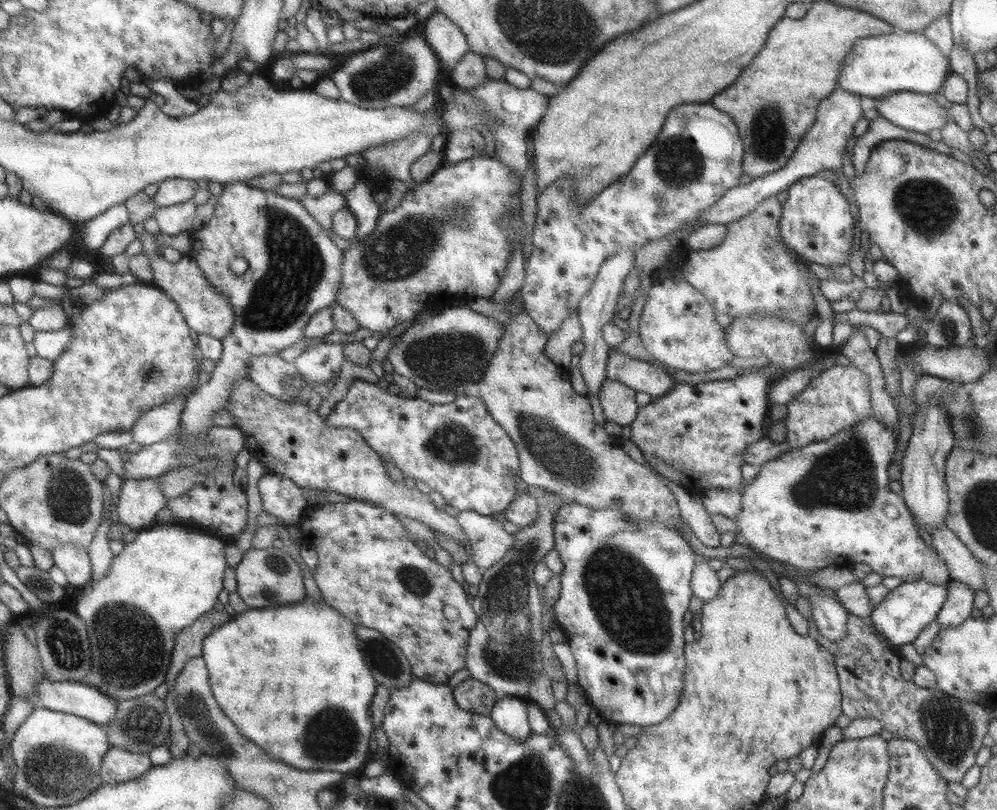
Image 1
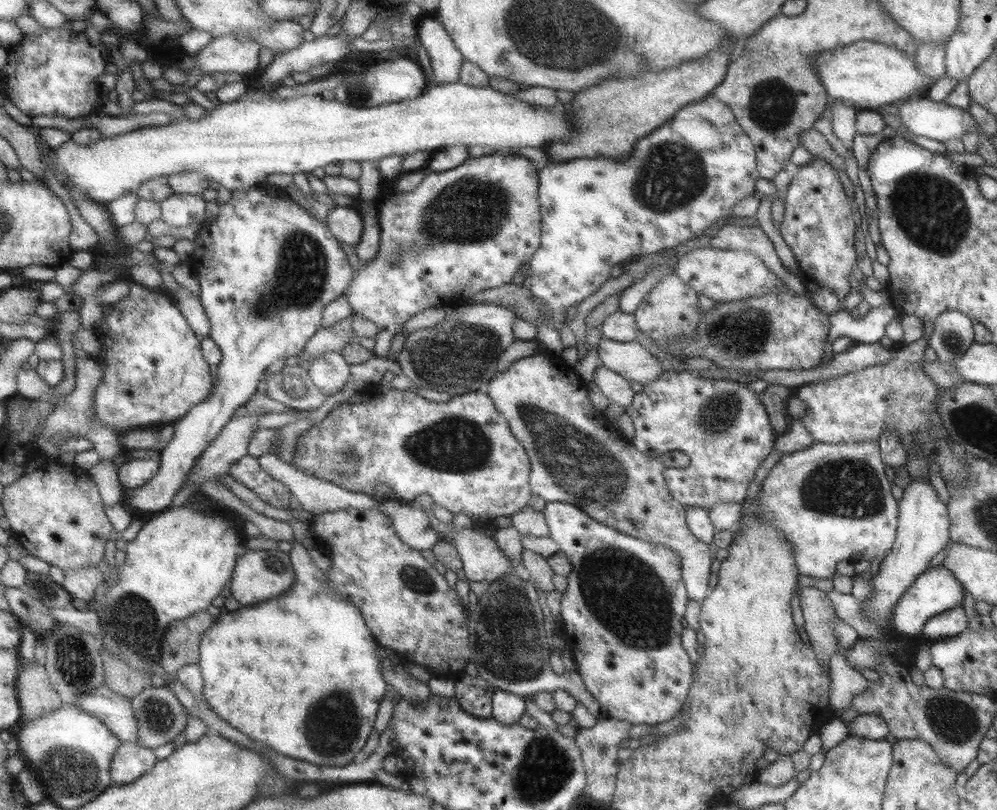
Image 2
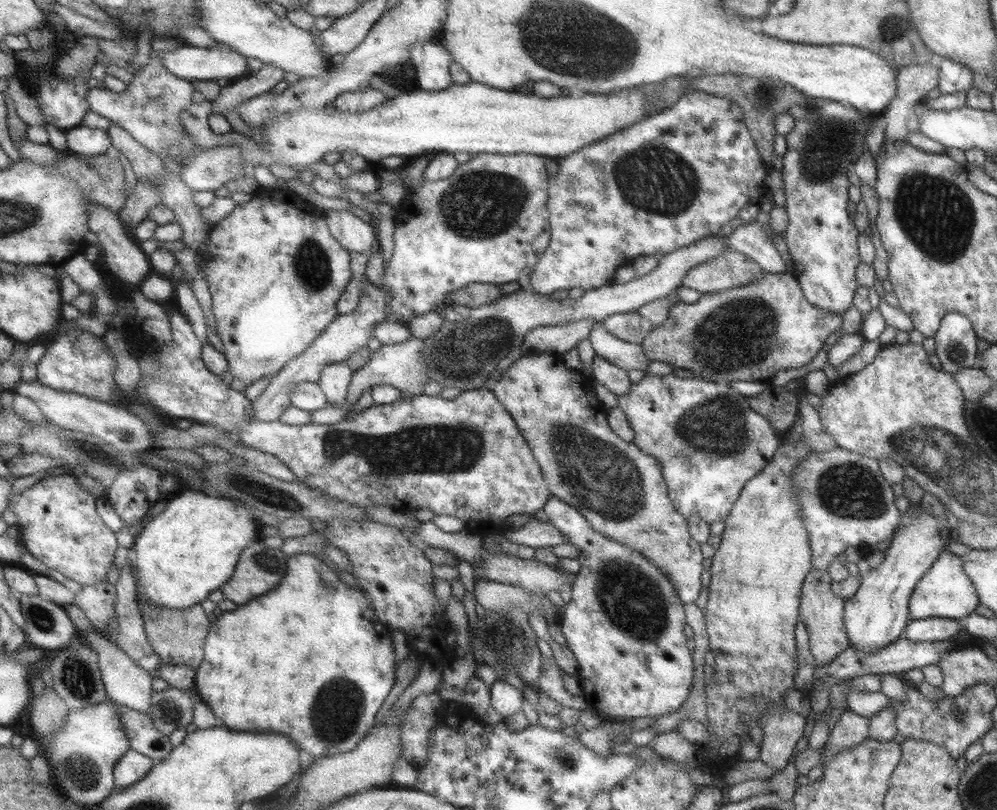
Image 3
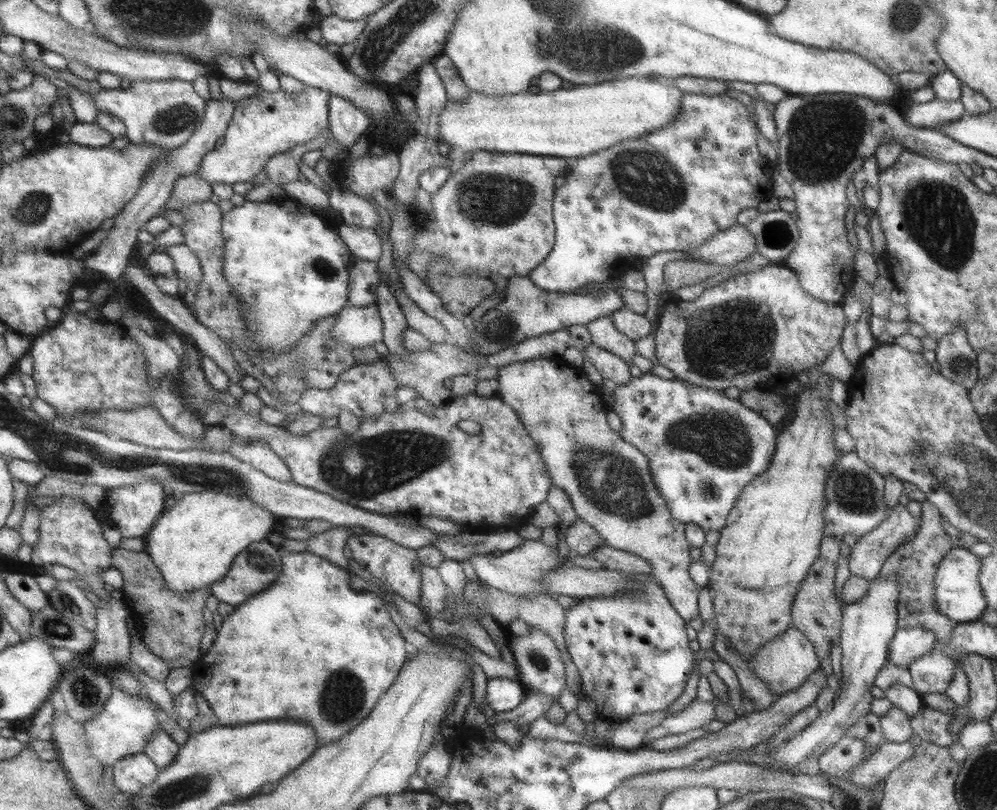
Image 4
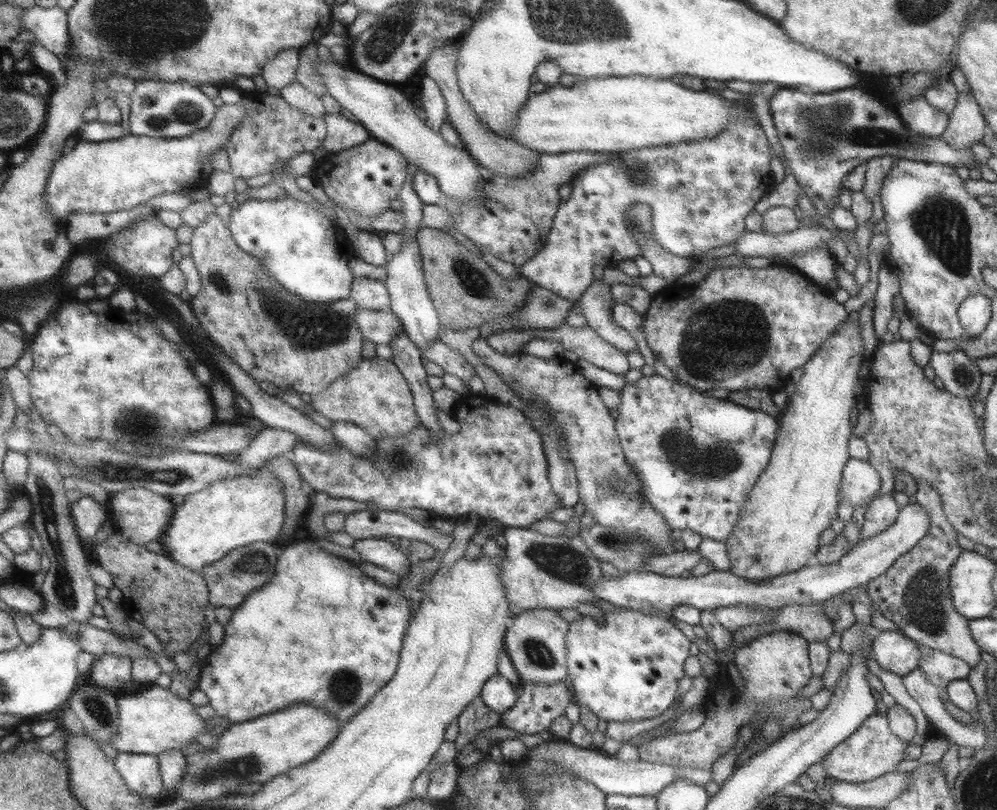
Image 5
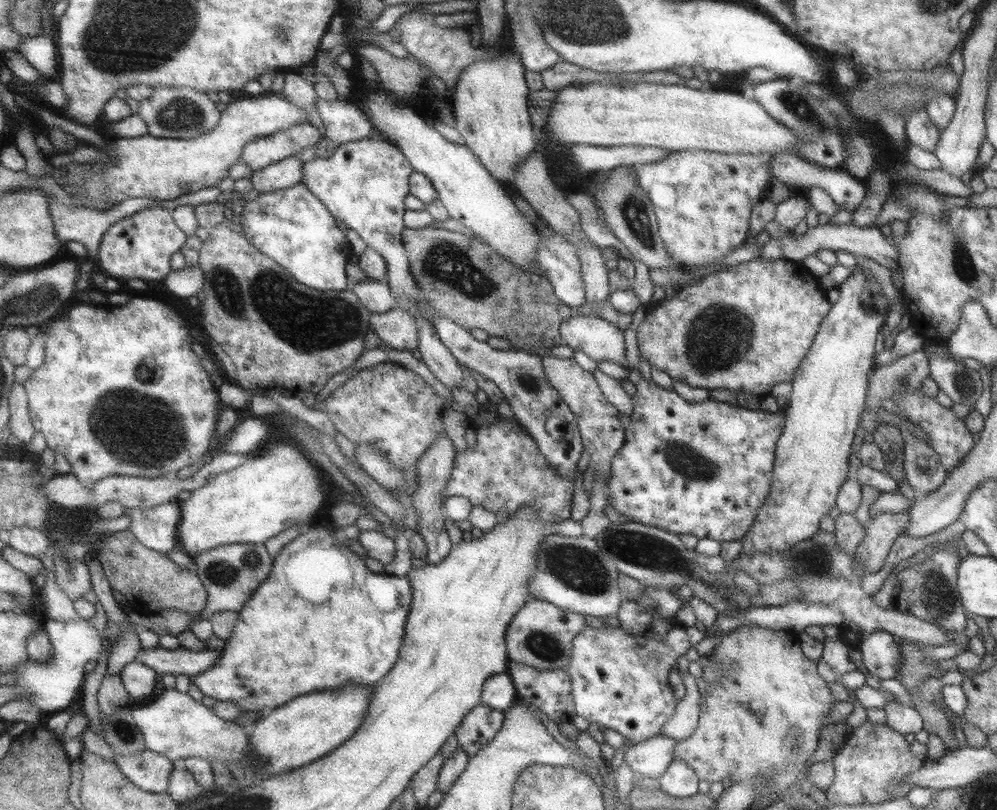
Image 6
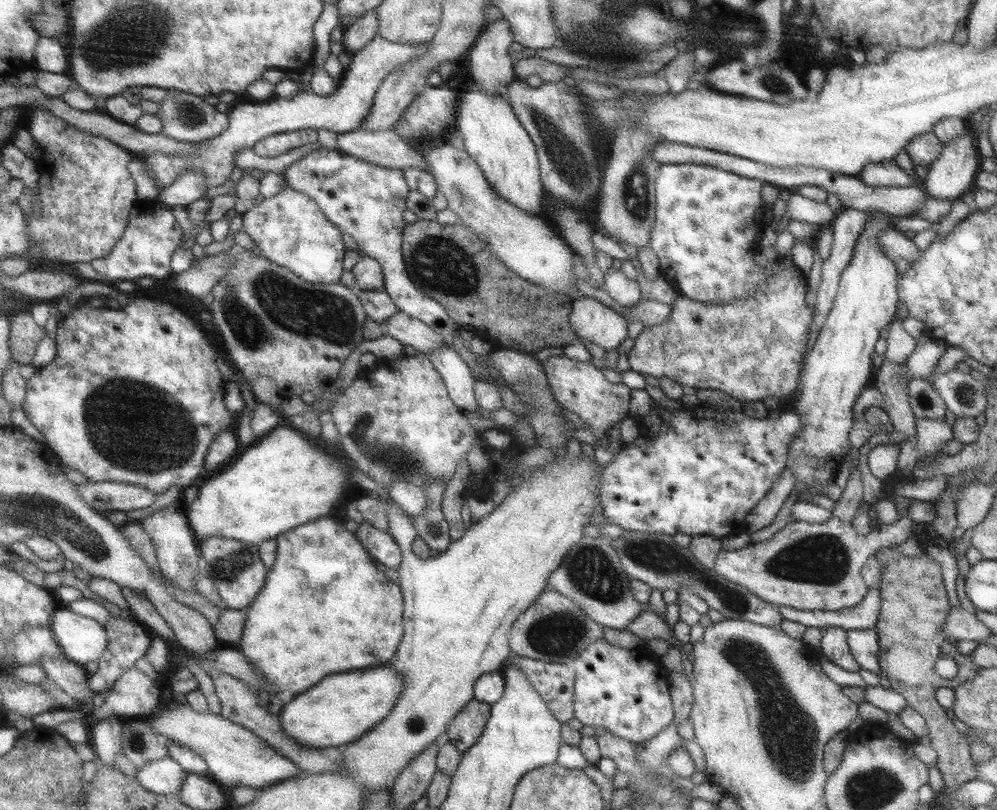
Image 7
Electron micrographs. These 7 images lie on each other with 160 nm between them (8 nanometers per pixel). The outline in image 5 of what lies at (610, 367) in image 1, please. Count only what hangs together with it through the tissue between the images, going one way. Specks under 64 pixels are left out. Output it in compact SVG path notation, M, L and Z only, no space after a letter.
M595 278L578 301L587 318L587 325L591 326L604 342L627 353L638 352L638 344L632 333L615 321L613 303L611 286L604 283L602 279Z

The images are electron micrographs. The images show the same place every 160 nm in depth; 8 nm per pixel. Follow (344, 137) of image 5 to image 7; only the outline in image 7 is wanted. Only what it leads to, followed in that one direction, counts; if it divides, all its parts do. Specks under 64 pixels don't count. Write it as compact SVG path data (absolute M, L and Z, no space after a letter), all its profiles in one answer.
M377 34L360 52L350 55L352 62L345 70L343 79L338 82L338 88L332 95L318 96L314 92L300 91L290 99L278 97L267 101L254 101L250 104L234 103L231 105L232 111L227 114L228 128L216 138L196 144L195 152L189 152L184 156L166 156L160 152L144 153L149 160L149 168L154 175L153 179L160 188L166 189L171 187L178 177L187 171L187 168L193 168L203 172L207 178L205 183L208 190L230 179L235 167L233 156L236 151L242 148L254 148L256 143L270 135L300 131L306 128L326 129L338 135L360 130L360 124L372 110L374 96L388 73L398 69L398 66L423 56L429 47L430 42L428 41L417 45L400 44L390 42Z

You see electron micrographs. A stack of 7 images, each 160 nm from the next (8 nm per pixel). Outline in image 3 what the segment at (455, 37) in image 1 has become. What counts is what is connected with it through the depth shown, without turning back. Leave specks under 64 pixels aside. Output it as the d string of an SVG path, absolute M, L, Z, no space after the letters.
M441 38L422 43L422 54L412 54L411 60L416 66L418 90L437 92L454 85L450 77L451 54Z

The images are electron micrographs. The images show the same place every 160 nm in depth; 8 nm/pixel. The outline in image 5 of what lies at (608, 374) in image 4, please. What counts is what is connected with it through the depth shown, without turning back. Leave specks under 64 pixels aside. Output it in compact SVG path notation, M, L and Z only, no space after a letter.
M564 321L558 328L555 329L541 329L532 328L528 329L528 332L532 332L532 336L528 336L526 340L532 340L533 338L544 338L544 340L554 340L560 342L565 350L575 352L580 359L588 360L589 363L595 364L598 368L603 368L604 370L622 375L630 370L630 365L628 364L627 352L618 350L614 348L612 344L604 342L601 336L593 330L591 326L583 326L578 328L575 326L570 326L566 321Z

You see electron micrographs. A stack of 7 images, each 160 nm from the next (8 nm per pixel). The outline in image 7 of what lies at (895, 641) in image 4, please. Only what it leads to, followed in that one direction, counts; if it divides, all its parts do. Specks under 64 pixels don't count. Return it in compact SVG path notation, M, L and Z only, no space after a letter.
M875 629L849 630L847 631L847 643L852 656L861 668L882 676L877 655L879 649L878 633Z

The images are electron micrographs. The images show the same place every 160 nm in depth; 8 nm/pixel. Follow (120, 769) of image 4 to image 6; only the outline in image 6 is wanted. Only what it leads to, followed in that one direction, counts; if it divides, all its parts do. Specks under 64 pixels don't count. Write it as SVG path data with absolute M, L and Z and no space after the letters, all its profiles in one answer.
M148 749L136 754L116 755L116 762L140 788L156 794L170 792L177 762L171 757Z

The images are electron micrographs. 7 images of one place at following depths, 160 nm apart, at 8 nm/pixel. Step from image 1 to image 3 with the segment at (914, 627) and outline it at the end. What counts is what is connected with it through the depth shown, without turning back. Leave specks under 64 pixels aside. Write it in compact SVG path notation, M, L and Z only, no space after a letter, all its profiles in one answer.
M943 551L912 592L908 606L909 621L939 617L961 622L976 611L978 600L976 588L964 572L962 558L952 552Z

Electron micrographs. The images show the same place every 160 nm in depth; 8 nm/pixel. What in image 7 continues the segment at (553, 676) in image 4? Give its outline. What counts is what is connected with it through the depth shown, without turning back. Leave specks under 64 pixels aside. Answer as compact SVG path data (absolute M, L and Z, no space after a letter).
M548 587L509 630L509 645L513 654L568 666L572 666L577 656L597 640L605 640L604 626L586 616L571 598Z

